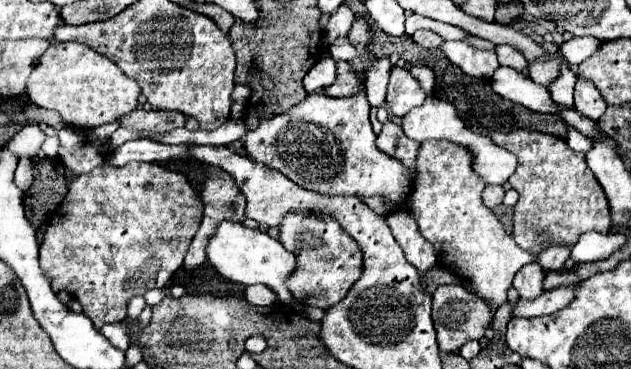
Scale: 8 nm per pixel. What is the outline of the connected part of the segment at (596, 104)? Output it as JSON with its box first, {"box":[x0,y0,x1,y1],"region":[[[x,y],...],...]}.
{"box":[575,79,607,121],"region":[[[577,79],[577,85],[575,85],[575,109],[579,113],[583,113],[583,117],[593,119],[593,121],[599,121],[599,117],[607,109],[607,103],[605,103],[601,91],[589,79]]]}

